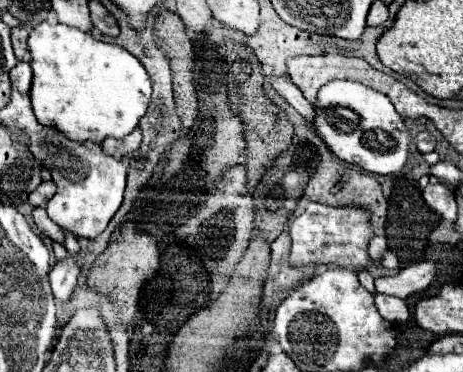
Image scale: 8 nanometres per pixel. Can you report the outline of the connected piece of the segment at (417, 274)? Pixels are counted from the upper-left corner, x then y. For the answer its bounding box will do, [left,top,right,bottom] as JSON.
[375,262,437,298]

